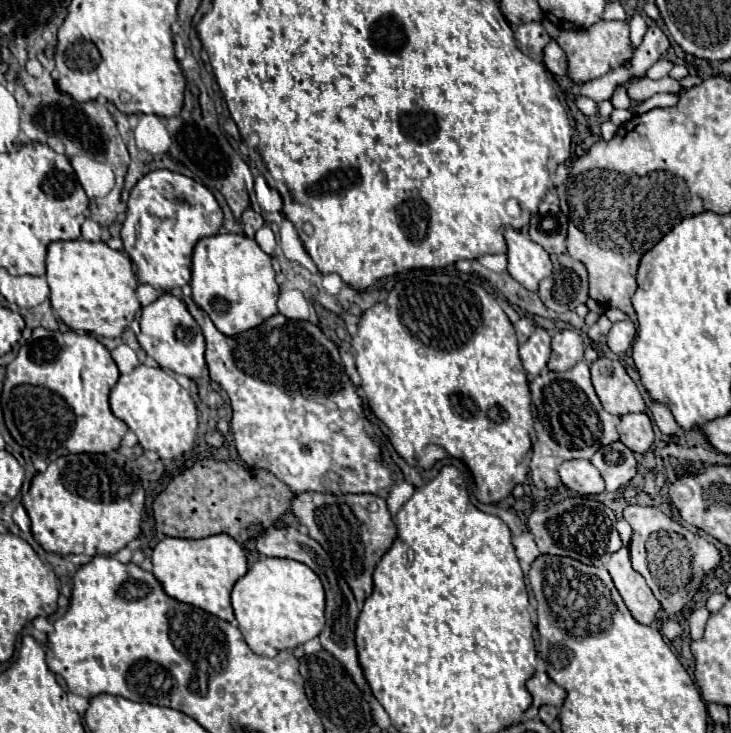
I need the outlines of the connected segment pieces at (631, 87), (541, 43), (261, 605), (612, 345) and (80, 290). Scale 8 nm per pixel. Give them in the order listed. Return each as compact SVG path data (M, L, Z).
M643 76L643 78L637 78L637 80L625 82L623 88L627 90L627 94L633 102L645 102L651 96L663 94L663 92L673 92L673 94L681 92L681 84L673 78L669 78L669 76L665 76L661 80L651 80L651 78Z
M541 22L521 24L521 26L515 30L517 48L521 48L521 52L525 52L529 58L541 56L541 54L543 54L543 48L545 48L545 44L547 44L549 40L551 40L551 38L547 36L547 32L545 32L545 28L543 28Z
M257 554L259 560L233 586L231 605L249 648L259 656L275 656L321 634L325 626L325 592L319 576L309 566L289 558Z
M623 320L623 322L615 322L609 336L607 336L607 346L611 352L615 354L623 354L631 348L633 338L635 338L635 324L631 320Z
M69 240L49 244L47 282L53 310L75 332L85 330L93 336L119 338L141 308L135 296L137 276L129 256L111 250L105 242Z

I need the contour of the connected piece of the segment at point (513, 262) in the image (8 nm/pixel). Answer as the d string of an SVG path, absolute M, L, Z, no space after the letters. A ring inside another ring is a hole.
M513 228L505 230L505 240L509 246L507 250L509 274L525 288L537 290L539 282L553 272L549 254L539 244L529 240L523 232Z

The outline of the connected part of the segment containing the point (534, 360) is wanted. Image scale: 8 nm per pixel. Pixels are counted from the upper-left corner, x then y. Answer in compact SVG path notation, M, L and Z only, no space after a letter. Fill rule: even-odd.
M535 328L535 332L529 336L529 340L519 346L519 356L523 362L523 368L527 374L537 376L541 370L545 370L549 356L551 356L551 336L543 328Z

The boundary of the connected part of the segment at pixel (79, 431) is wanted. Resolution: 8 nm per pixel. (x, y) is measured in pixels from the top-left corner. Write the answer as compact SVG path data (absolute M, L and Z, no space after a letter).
M35 328L27 344L21 346L17 358L7 366L7 376L1 392L5 424L17 444L41 454L43 458L49 458L51 454L65 456L67 452L113 452L119 448L127 432L127 424L115 418L109 408L109 390L115 386L117 380L117 364L113 362L109 350L93 336Z

